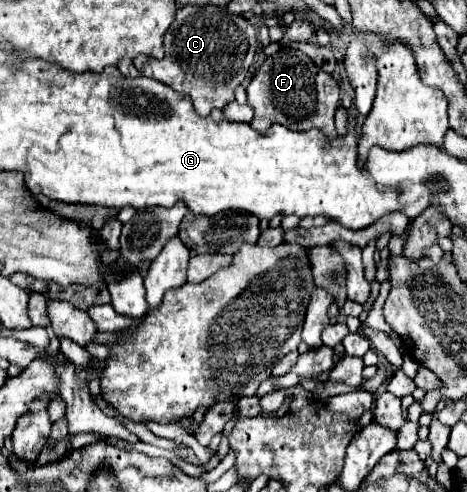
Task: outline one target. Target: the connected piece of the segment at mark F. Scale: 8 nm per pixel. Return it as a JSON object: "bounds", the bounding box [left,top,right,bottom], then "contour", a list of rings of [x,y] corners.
{"bounds":[247,47,339,141],"contour":[[[283,47],[279,53],[267,57],[247,87],[247,101],[255,109],[251,127],[259,133],[265,133],[273,123],[281,123],[295,131],[315,127],[329,141],[337,137],[333,117],[339,101],[339,85],[299,49]]]}

